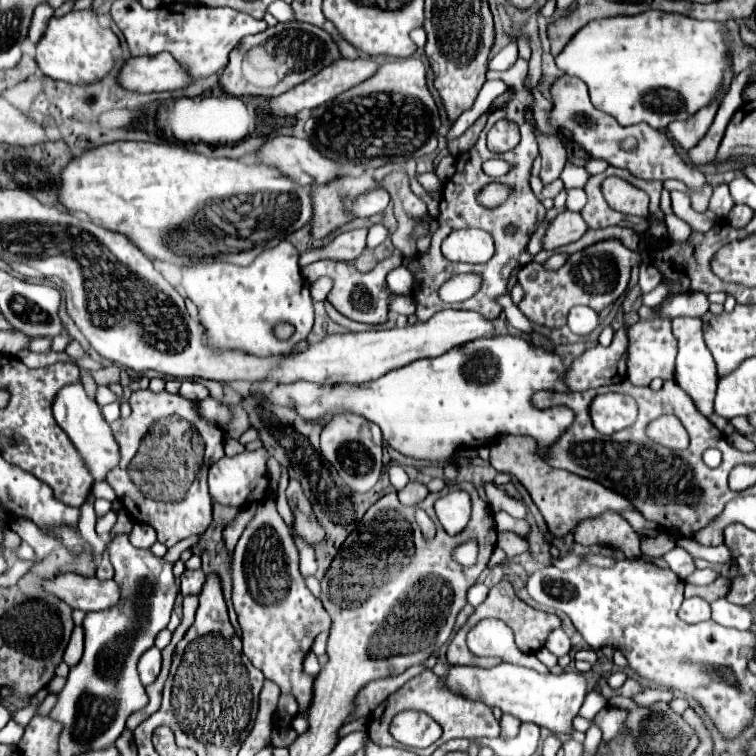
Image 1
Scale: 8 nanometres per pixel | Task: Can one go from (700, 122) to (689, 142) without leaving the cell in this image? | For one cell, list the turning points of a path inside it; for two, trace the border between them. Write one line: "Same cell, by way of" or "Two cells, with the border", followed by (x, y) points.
Same cell, by way of (693, 132)

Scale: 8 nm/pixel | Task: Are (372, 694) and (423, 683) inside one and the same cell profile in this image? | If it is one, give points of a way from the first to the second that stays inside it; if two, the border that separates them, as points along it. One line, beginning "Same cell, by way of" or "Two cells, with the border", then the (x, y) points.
Two cells, with the border (368, 715), (377, 709), (390, 694), (399, 690), (408, 680), (421, 674), (424, 670), (432, 669)

